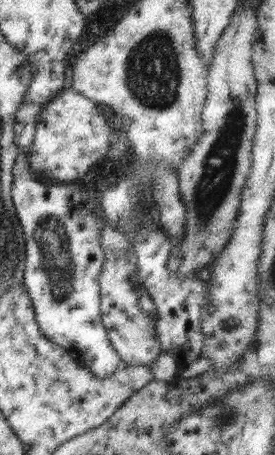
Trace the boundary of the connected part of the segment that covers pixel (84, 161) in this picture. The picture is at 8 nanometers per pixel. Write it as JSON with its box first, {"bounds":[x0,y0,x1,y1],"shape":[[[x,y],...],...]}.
{"bounds":[27,86,111,186],"shape":[[[67,86],[43,105],[33,147],[27,151],[28,169],[39,181],[60,186],[67,181],[81,178],[92,165],[104,159],[111,142],[111,129],[95,104]]]}

